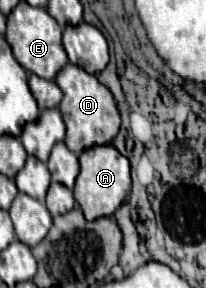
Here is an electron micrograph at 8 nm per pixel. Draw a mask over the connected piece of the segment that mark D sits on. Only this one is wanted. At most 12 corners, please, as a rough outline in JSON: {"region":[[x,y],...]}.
{"region":[[68,63],[56,83],[66,147],[80,155],[120,131],[114,95]]}

